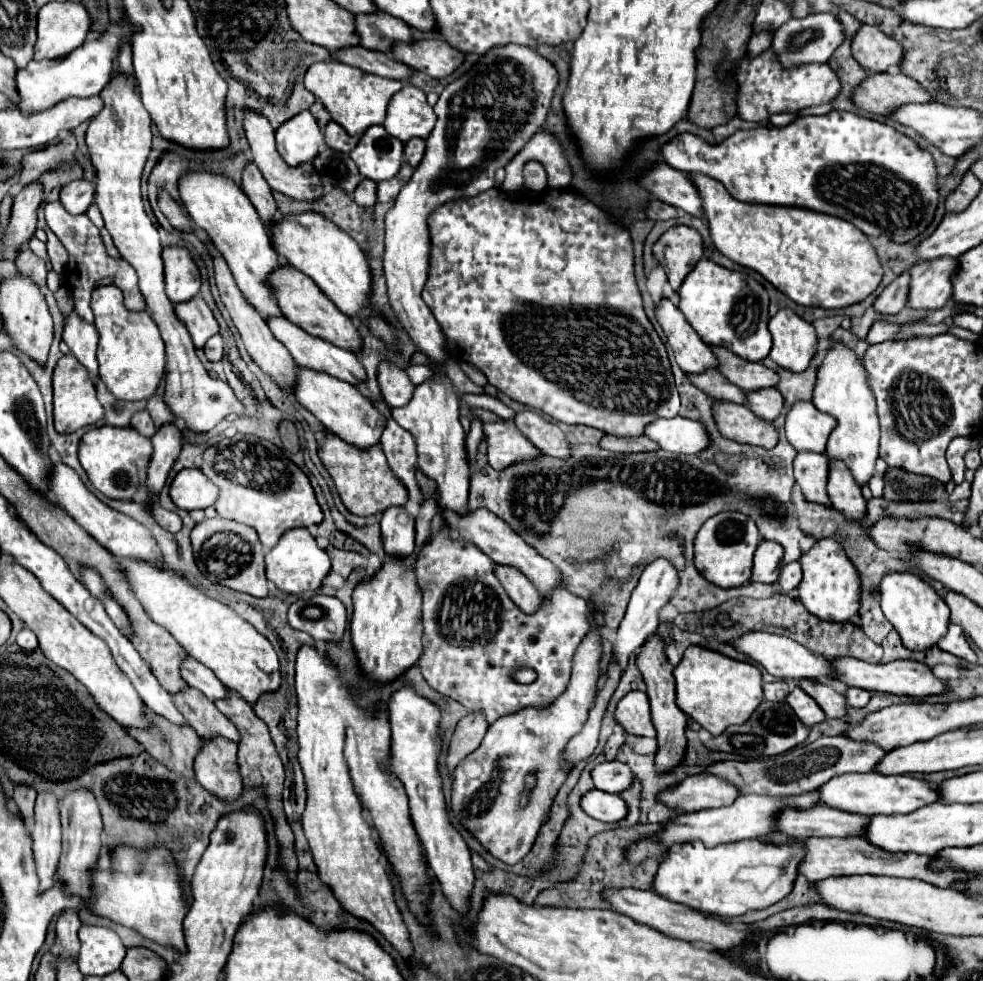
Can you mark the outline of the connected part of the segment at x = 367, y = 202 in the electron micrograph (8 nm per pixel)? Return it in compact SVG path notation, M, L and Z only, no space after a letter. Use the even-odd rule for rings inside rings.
M363 180L353 192L353 198L359 206L375 206L377 204L377 184Z

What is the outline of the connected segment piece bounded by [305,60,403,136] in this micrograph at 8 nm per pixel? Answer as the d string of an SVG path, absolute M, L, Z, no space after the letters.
M327 60L327 62L315 62L309 66L305 74L305 88L323 102L333 122L343 126L349 136L357 136L357 134L363 134L369 126L383 124L387 104L391 96L403 88L403 84L391 78L361 72L359 68L353 68L335 60Z

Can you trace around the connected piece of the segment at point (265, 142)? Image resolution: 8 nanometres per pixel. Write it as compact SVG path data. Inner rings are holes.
M247 112L245 114L245 134L247 134L249 146L251 146L253 162L261 170L261 174L267 180L267 184L271 186L271 190L281 192L281 194L285 194L293 200L317 200L317 198L323 196L323 184L321 184L321 178L319 178L313 164L303 164L303 166L291 168L281 158L281 154L275 148L275 132L273 132L271 124L267 122L267 118L263 118L259 114L253 114L253 112Z

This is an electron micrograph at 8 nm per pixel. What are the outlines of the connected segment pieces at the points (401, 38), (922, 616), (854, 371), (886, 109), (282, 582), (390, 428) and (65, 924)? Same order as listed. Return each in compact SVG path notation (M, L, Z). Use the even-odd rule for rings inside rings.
M387 12L375 14L359 14L357 16L357 32L361 36L361 46L377 52L391 52L397 42L411 44L413 34L403 20Z
M889 572L881 580L881 610L885 618L899 632L905 648L913 652L929 650L929 646L937 644L939 638L945 636L949 626L949 606L945 600L937 596L933 586L929 586L915 572Z
M833 344L827 350L825 360L819 366L817 384L813 390L813 404L817 410L831 414L839 422L829 436L825 456L831 462L845 462L859 486L869 484L871 476L875 474L875 462L879 456L879 418L875 396L867 384L865 368L849 346Z
M903 72L873 74L855 90L855 104L879 116L889 116L897 106L913 102L933 102L933 96Z
M293 528L285 532L279 538L277 546L271 552L267 552L265 564L267 564L267 580L273 582L285 594L317 592L323 584L323 578L331 570L331 560L327 552L317 546L315 538L309 534L307 528Z
M385 402L375 404L377 410L381 410L387 418L387 428L381 438L381 448L387 456L387 462L395 476L407 486L409 498L417 504L421 504L421 490L415 482L415 470L417 470L417 450L415 450L415 440L407 430L403 430L393 418L391 412L387 410Z
M67 910L59 914L57 920L57 942L61 946L61 950L65 950L65 956L75 956L79 954L79 938L77 938L77 930L81 928L81 920L79 914L75 910Z

